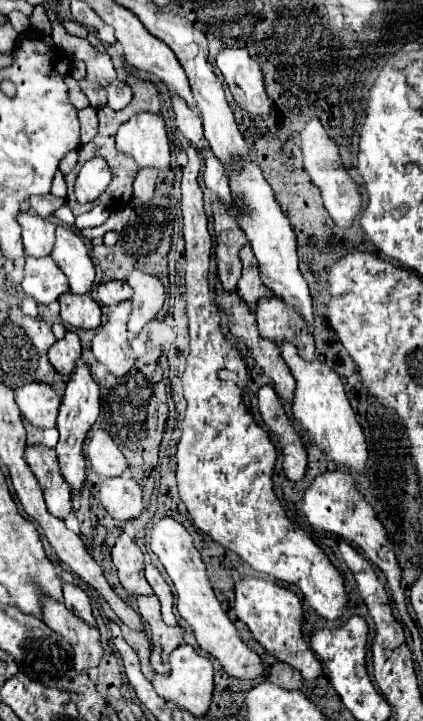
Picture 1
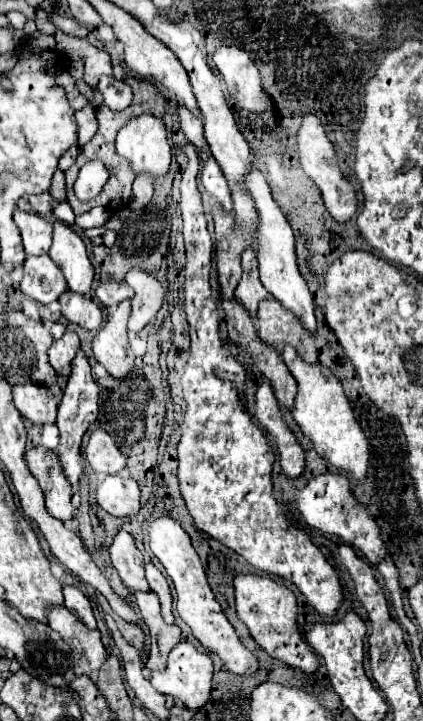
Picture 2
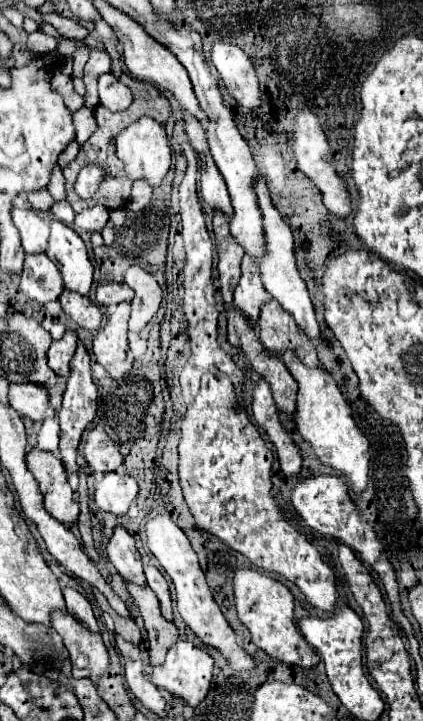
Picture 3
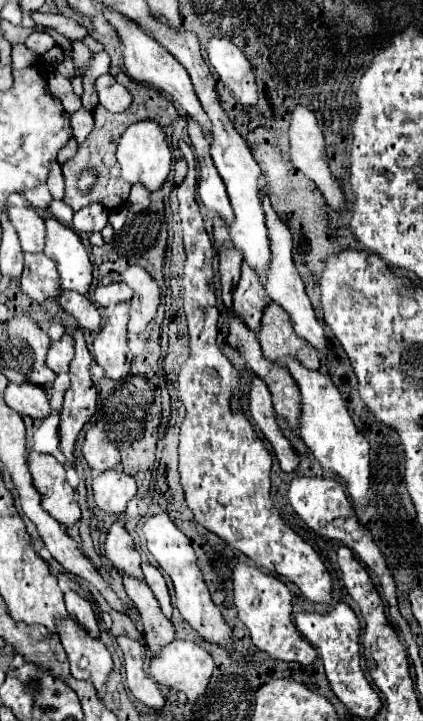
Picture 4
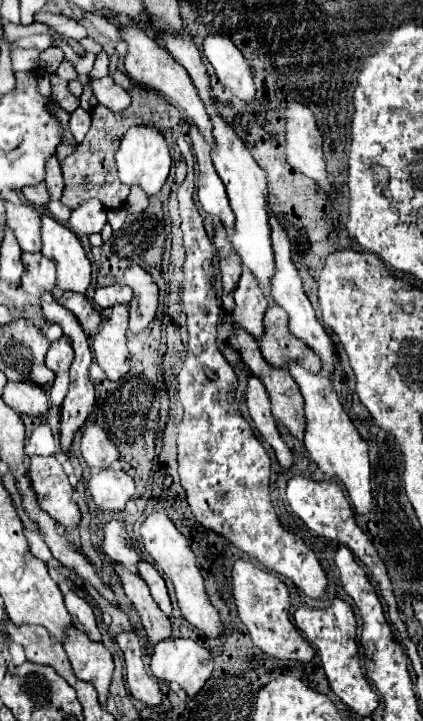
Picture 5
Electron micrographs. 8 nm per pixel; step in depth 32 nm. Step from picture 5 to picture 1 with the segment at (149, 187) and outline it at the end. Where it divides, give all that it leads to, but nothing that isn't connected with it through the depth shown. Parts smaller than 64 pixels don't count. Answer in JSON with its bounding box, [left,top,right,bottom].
[116,112,170,170]

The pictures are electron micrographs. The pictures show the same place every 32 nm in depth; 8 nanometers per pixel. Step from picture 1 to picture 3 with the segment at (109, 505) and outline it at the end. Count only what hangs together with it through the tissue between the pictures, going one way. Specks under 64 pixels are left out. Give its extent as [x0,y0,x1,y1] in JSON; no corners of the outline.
[94,472,138,516]

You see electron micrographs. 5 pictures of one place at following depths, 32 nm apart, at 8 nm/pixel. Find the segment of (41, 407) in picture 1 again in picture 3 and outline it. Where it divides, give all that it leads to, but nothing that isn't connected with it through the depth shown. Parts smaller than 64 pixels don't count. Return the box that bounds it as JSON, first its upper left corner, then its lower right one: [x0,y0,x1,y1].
[10,384,56,422]

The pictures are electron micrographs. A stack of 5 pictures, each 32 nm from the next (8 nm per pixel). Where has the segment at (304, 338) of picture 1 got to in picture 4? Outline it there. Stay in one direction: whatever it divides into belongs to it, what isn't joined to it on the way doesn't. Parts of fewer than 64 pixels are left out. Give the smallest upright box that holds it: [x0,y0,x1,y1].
[258,302,320,370]

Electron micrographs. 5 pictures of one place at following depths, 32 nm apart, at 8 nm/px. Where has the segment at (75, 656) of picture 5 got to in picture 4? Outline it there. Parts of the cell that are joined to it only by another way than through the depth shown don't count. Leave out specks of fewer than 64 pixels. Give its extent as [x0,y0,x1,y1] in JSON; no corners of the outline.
[56,618,112,694]

